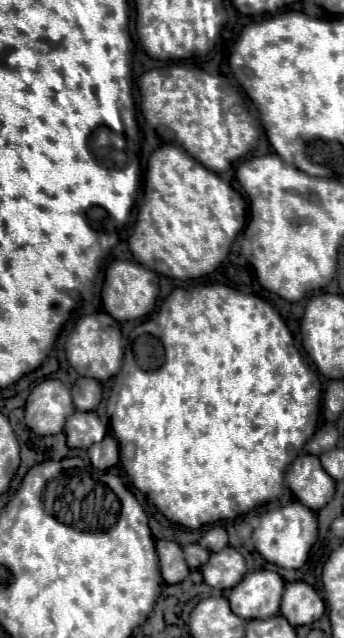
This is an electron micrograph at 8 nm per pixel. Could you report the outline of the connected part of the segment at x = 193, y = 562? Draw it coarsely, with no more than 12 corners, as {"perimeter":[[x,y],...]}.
{"perimeter":[[197,543],[185,545],[187,565],[199,567],[211,555]]}

